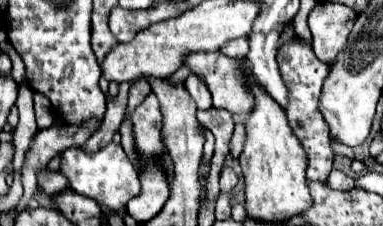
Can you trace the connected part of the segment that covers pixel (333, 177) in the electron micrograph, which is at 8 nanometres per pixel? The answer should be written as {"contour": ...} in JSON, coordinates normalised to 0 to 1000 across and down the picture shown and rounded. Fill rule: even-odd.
{"contour":[[[864,752],[859,788],[854,788],[854,814],[875,841],[916,841],[927,832],[927,796],[916,779],[906,779],[901,761],[890,752]]]}

